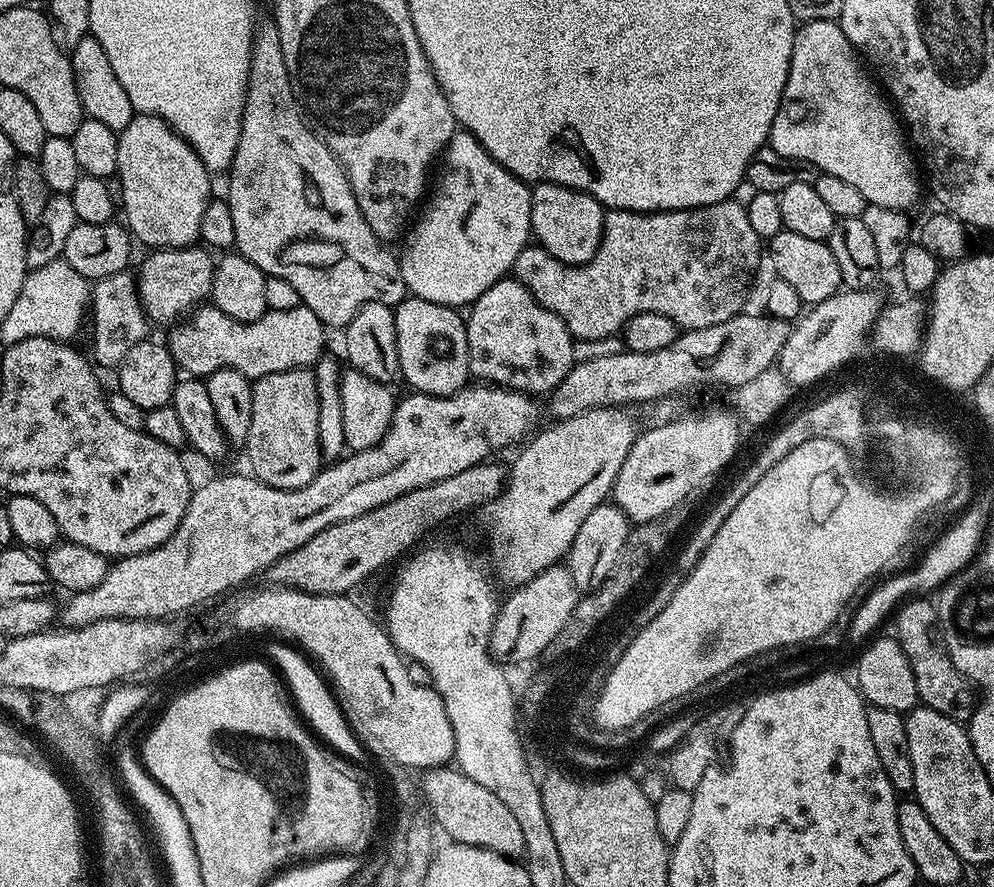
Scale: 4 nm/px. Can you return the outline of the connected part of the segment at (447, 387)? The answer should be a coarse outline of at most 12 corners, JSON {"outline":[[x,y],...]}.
{"outline":[[409,295],[397,304],[399,375],[449,396],[469,383],[466,320]]}

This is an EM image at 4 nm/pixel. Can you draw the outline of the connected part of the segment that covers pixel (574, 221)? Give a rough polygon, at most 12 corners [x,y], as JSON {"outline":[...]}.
{"outline":[[561,184],[532,188],[539,247],[563,264],[594,258],[606,209]]}

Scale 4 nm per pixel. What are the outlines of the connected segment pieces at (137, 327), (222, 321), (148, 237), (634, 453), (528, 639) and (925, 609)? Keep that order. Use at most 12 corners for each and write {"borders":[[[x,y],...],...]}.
{"borders":[[[135,275],[95,281],[93,361],[117,369],[149,337]],[[208,302],[169,332],[192,378],[255,382],[326,352],[314,310],[238,322]],[[157,116],[118,135],[129,233],[195,245],[213,177]],[[712,408],[637,435],[611,503],[636,524],[685,503],[736,456]],[[563,563],[511,589],[488,650],[501,665],[543,657],[575,610]],[[928,598],[899,605],[894,638],[923,707],[971,721],[978,696],[956,669]]]}

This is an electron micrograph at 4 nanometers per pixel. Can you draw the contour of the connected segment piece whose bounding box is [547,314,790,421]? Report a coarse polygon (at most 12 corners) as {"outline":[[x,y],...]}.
{"outline":[[741,314],[654,354],[573,363],[553,421],[721,384],[777,363],[790,324]]}

